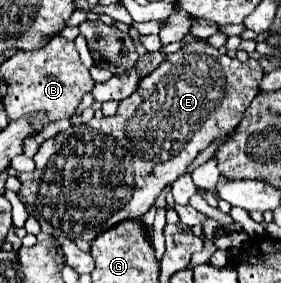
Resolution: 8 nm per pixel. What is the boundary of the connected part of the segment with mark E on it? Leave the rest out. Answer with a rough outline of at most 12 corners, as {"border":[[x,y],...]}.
{"border":[[193,35],[17,175],[41,231],[141,219],[263,77]]}

